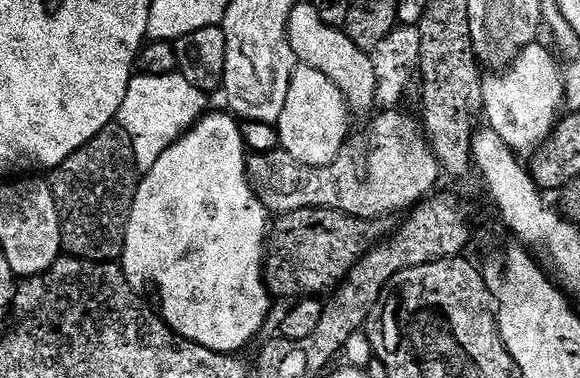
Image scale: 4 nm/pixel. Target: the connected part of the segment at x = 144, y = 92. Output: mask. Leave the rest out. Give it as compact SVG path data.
M138 73L131 79L117 121L133 140L135 163L140 173L157 164L162 152L187 133L208 111L208 93L191 84L183 74Z

